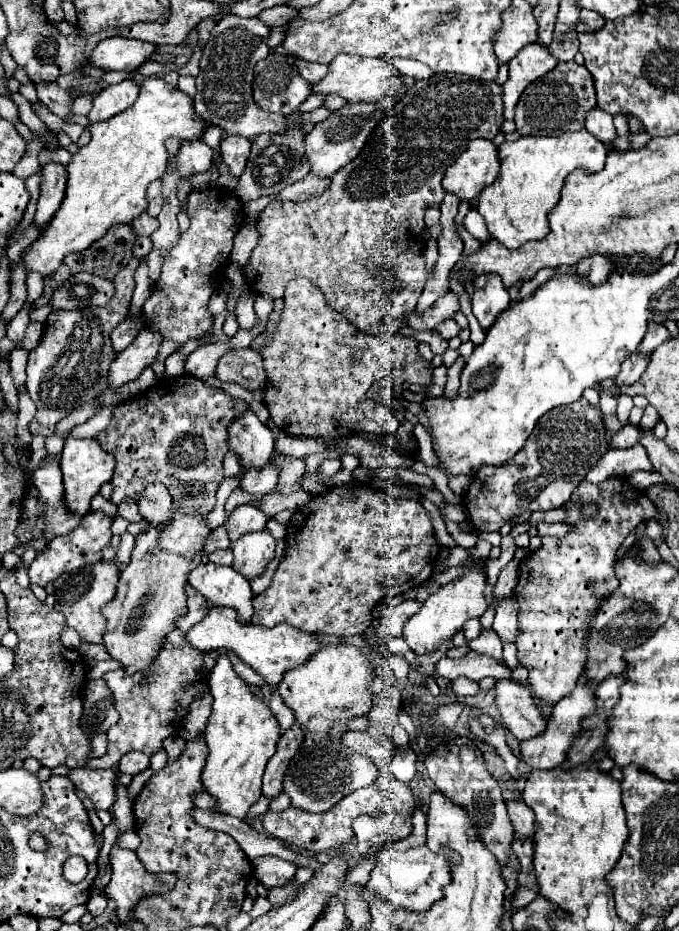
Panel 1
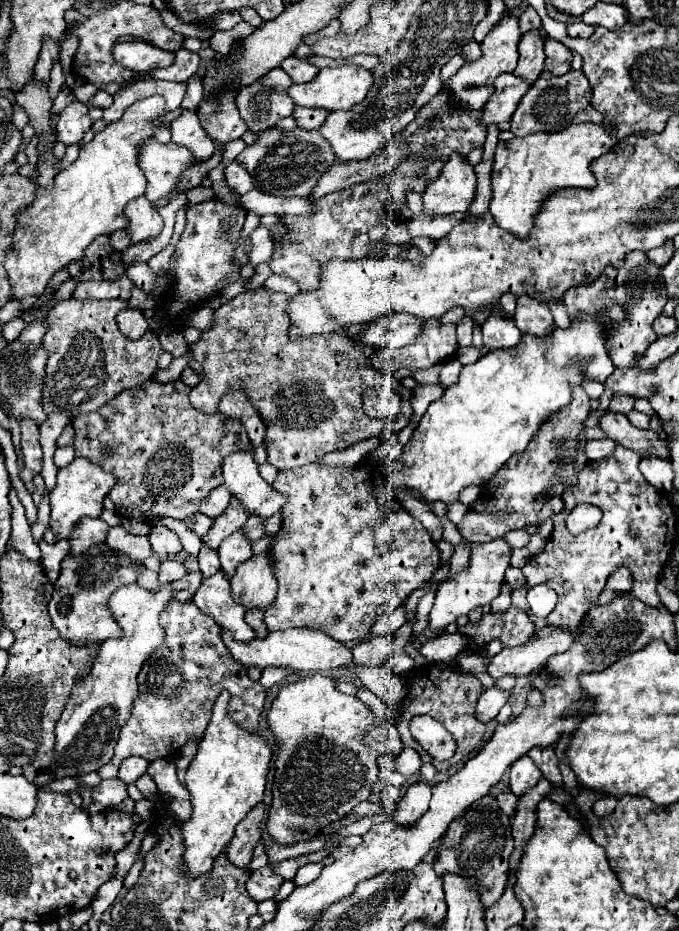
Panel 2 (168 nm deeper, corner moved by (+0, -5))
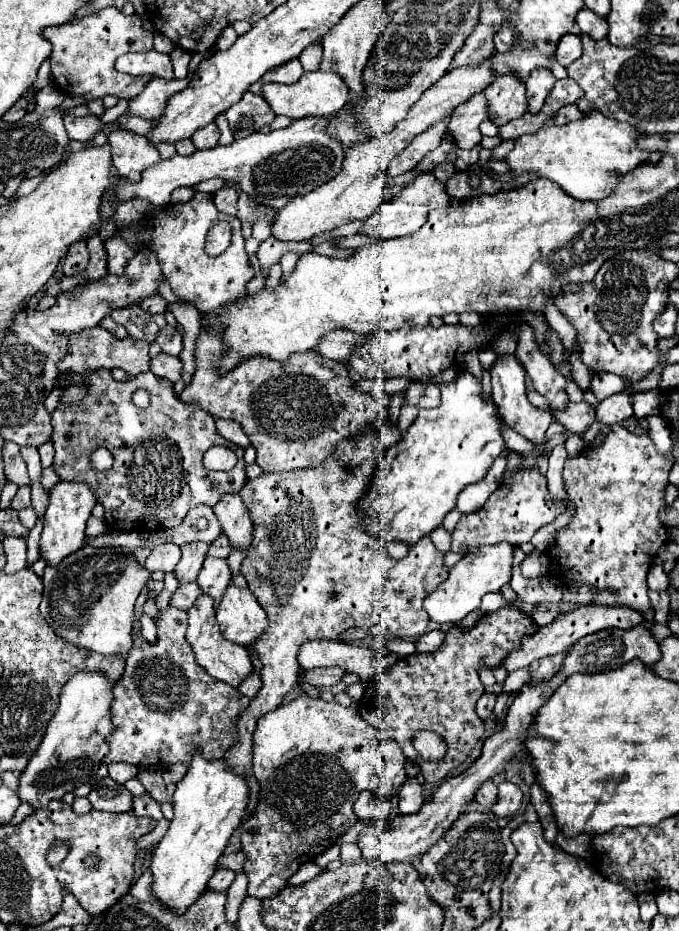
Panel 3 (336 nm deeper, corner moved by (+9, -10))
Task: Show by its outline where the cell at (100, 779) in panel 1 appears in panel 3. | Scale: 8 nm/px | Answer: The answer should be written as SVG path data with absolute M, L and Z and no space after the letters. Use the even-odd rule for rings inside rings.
M110 777L100 779L92 785L88 801L96 811L106 813L126 813L132 809L132 795L124 785L118 785Z

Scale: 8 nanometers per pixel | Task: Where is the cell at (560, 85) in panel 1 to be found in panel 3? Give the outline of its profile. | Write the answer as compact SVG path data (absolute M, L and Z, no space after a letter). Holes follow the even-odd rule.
M568 77L566 79L560 79L560 81L556 81L554 89L548 93L542 113L548 115L548 117L552 117L562 105L576 103L580 95L582 95L582 89L576 85L576 81L568 79Z

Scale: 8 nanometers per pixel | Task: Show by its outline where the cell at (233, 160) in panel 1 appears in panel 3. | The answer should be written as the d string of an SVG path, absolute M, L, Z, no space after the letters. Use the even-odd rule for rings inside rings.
M222 187L222 189L214 195L214 201L216 201L218 211L236 217L236 213L238 213L238 205L236 205L238 193L236 193L236 189L232 189L232 187Z

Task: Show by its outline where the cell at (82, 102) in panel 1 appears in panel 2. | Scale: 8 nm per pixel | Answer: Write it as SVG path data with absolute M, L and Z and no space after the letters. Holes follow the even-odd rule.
M99 90L89 102L87 102L87 106L93 106L93 108L107 108L107 106L111 106L111 96L107 94L107 92L103 92L103 90Z

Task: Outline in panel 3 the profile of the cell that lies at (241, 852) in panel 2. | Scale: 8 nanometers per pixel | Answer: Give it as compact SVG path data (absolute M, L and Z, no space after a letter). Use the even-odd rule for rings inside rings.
M218 869L214 875L212 875L212 879L206 883L206 887L208 889L212 889L212 891L228 891L230 889L230 885L232 885L232 881L234 881L234 873L232 871L228 871L228 869Z

